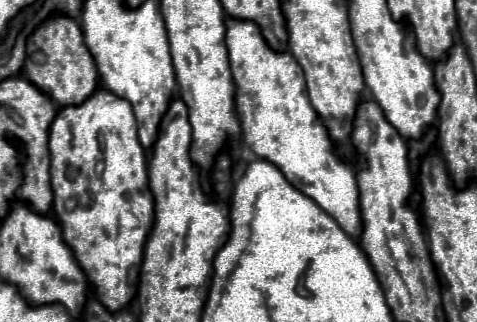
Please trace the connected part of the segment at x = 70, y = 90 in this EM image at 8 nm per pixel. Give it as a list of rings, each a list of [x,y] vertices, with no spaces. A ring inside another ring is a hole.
[[[52,15],[46,23],[42,23],[30,37],[26,47],[26,63],[24,75],[36,85],[42,93],[46,93],[58,107],[70,107],[84,103],[100,85],[98,69],[94,59],[84,45],[84,35],[80,25],[64,15]]]

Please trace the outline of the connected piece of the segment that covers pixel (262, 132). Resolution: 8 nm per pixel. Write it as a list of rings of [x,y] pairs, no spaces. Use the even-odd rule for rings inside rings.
[[[228,19],[226,45],[236,83],[236,111],[242,123],[244,145],[258,157],[274,161],[300,193],[316,201],[350,237],[358,239],[362,235],[362,217],[354,165],[332,151],[328,131],[310,105],[302,67],[290,53],[272,51],[252,21]]]

